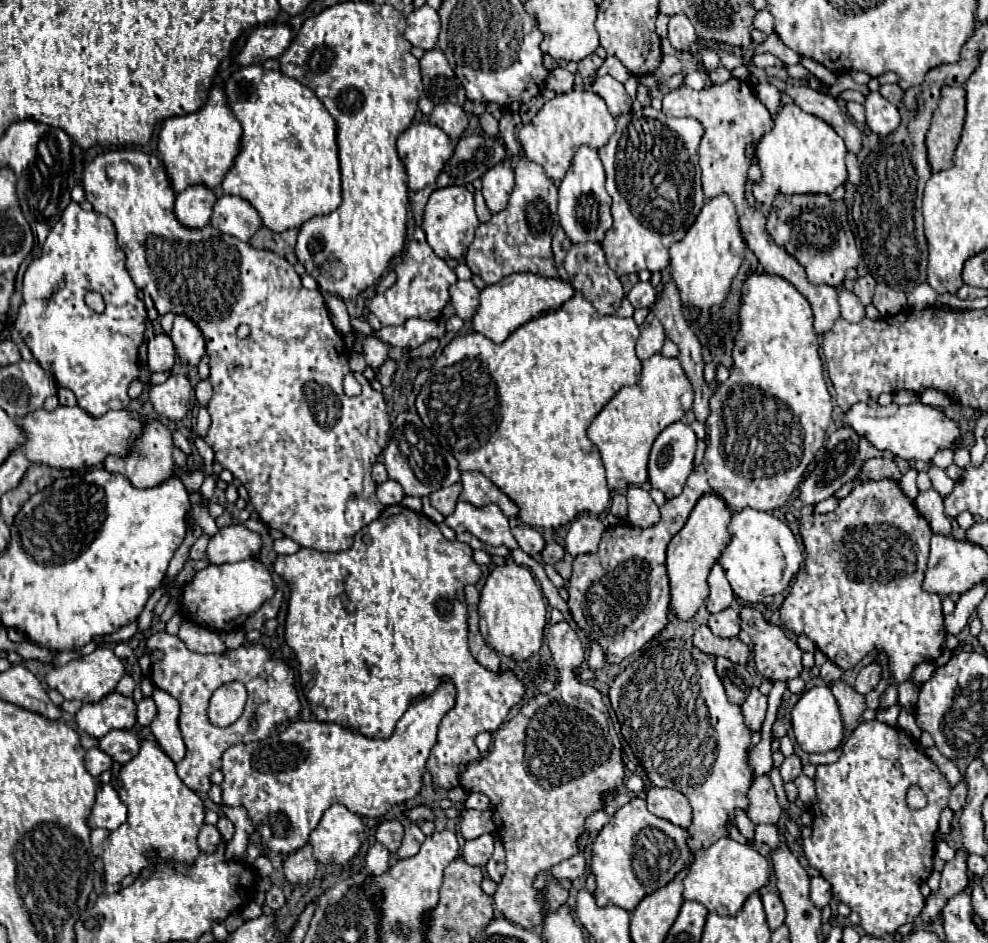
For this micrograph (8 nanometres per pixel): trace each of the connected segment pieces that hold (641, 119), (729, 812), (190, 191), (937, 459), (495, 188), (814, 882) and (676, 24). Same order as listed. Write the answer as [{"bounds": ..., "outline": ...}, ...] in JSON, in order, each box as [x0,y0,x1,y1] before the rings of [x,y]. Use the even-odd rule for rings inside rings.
[{"bounds":[598,106,704,274],"outline":[[[636,106],[616,118],[616,132],[610,142],[598,150],[606,168],[606,190],[612,196],[614,226],[600,242],[608,266],[618,274],[638,274],[640,270],[664,270],[670,262],[668,248],[680,242],[694,224],[704,206],[698,146],[704,126],[692,118],[668,118],[652,106]],[[646,136],[658,136],[656,146],[648,148]],[[676,182],[676,184],[674,184]],[[682,182],[682,190],[678,190]]]},{"bounds":[608,640,752,848],"outline":[[[666,640],[642,650],[628,668],[618,674],[608,692],[612,708],[622,726],[622,736],[630,744],[634,756],[646,770],[646,776],[660,788],[680,790],[692,806],[690,848],[708,848],[718,838],[726,836],[726,820],[734,818],[734,808],[746,808],[746,790],[752,784],[752,772],[748,768],[748,744],[752,732],[742,722],[742,710],[730,704],[716,674],[714,660],[694,644],[684,640]]]},{"bounds":[174,186,216,230],"outline":[[[190,186],[176,196],[174,214],[178,222],[190,230],[204,228],[210,222],[216,194],[206,186]]]},{"bounds":[932,448,952,468],"outline":[[[942,448],[934,458],[932,458],[932,462],[938,466],[938,468],[948,468],[950,464],[952,464],[952,450],[950,448]]]},{"bounds":[482,164,514,212],"outline":[[[496,164],[482,176],[482,194],[490,212],[500,212],[506,208],[512,188],[514,170],[508,164]]]},{"bounds":[810,876,832,908],"outline":[[[814,876],[812,880],[810,880],[810,900],[812,900],[812,904],[816,904],[816,908],[824,908],[828,902],[830,902],[830,898],[832,898],[832,892],[830,892],[830,884],[822,878],[822,876]]]},{"bounds":[668,14,698,52],"outline":[[[678,14],[678,16],[672,16],[670,18],[670,24],[668,24],[668,40],[670,40],[670,44],[678,52],[688,52],[690,46],[698,40],[692,22],[684,14]]]}]

